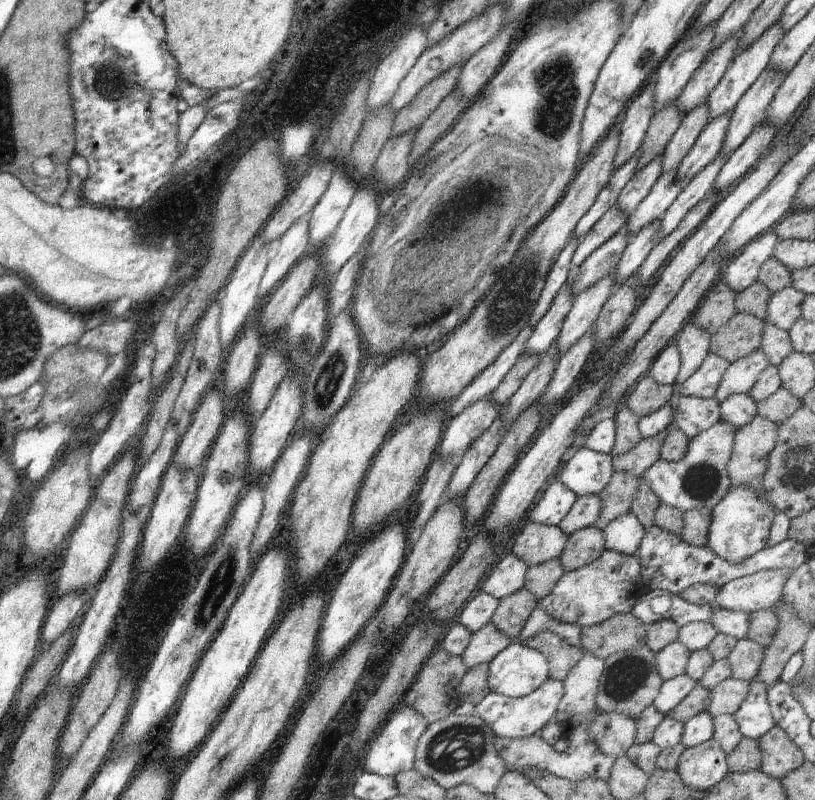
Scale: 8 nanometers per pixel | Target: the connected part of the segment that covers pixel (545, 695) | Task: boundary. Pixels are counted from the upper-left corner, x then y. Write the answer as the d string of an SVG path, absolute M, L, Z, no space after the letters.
M549 677L540 688L530 692L528 696L512 698L498 693L488 693L475 706L475 715L480 716L490 726L495 736L506 739L528 738L540 732L548 722L556 719L562 696L564 696L563 683Z

